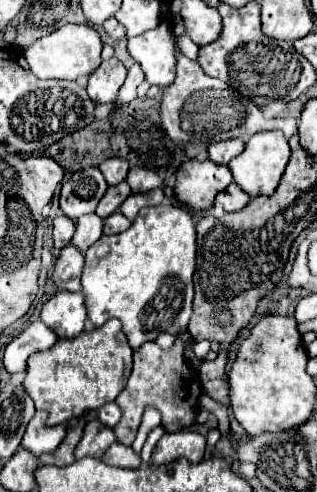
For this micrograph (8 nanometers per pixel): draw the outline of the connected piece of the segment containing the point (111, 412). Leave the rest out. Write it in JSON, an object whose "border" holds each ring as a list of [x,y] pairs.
{"border":[[[110,402],[110,404],[104,404],[100,410],[98,410],[98,420],[104,424],[104,426],[114,426],[114,424],[118,424],[118,420],[120,420],[120,416],[122,416],[122,412],[120,412],[120,408],[118,408],[118,404],[116,402]]]}

